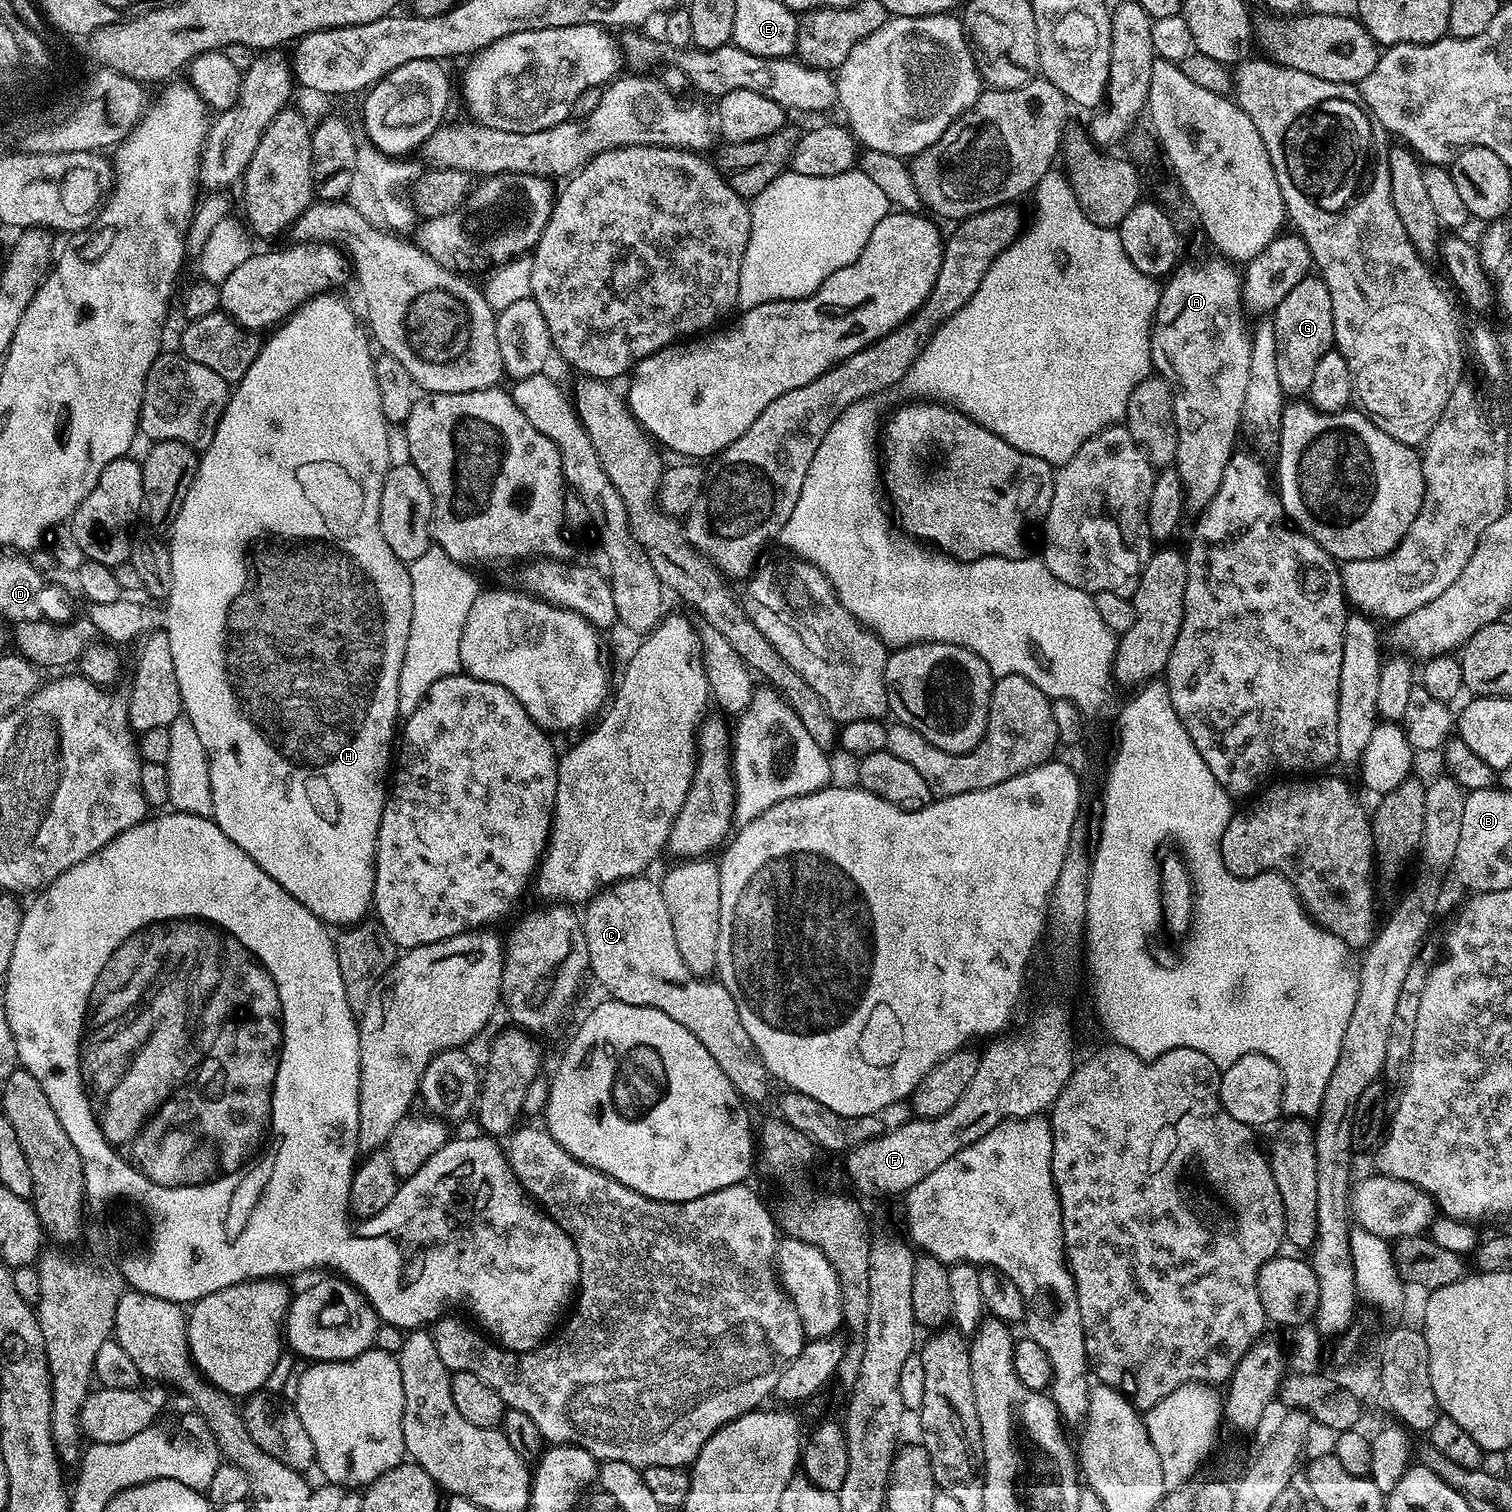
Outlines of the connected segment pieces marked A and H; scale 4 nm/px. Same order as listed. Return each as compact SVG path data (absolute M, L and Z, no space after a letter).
M1219 254L1211 255L1205 260L1185 259L1167 277L1168 285L1163 285L1156 319L1152 322L1152 367L1172 388L1178 438L1174 467L1184 483L1187 507L1195 510L1204 509L1214 494L1218 494L1222 474L1226 474L1232 453L1237 451L1236 435L1242 429L1252 353L1252 332L1244 307L1241 273L1233 261Z
M340 294L313 296L301 305L271 333L269 340L261 343L258 358L254 358L250 370L235 381L214 438L210 446L199 453L200 465L190 494L186 494L186 502L182 502L182 510L178 510L178 518L174 518L170 529L172 540L169 539L167 545L172 585L166 601L166 631L184 703L183 715L194 722L194 730L198 730L198 738L202 746L206 746L214 798L211 819L234 846L246 850L246 854L250 854L286 894L302 902L310 914L329 926L351 926L365 919L372 908L376 839L386 799L385 785L383 788L380 783L383 780L385 783L394 760L394 737L400 716L398 674L406 654L406 638L410 638L412 587L408 565L390 550L380 529L382 492L394 457L388 445L390 425L382 412L374 348L361 317L356 317L351 306L336 295Z

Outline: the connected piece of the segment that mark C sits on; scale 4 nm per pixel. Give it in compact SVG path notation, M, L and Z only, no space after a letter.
M641 874L632 876L628 880L621 880L619 884L605 887L597 892L591 900L587 901L586 907L583 909L585 912L582 912L582 923L586 934L586 950L588 951L588 967L591 979L593 976L608 991L605 993L613 1000L626 1002L630 1006L650 1006L651 1008L662 1010L662 1014L670 1014L670 1018L674 1018L674 1022L679 1022L682 1026L686 1026L686 1030L690 1030L690 1034L694 1034L694 1038L698 1038L698 1042L702 1042L702 1046L706 1046L706 1051L714 1057L714 1062L718 1062L718 1067L722 1070L722 1074L726 1074L726 1078L730 1078L730 1082L745 1101L751 1102L751 1100L766 1099L770 1077L762 1058L754 1050L754 1044L750 1042L750 1036L746 1034L746 1030L742 1027L742 1022L738 1019L738 1012L734 1010L734 1000L730 998L730 994L720 984L719 979L705 978L703 975L694 973L686 966L686 962L682 962L682 956L678 954L678 944L674 942L674 928L670 926L670 912L666 910L666 902L660 893L660 885L655 879L653 881L647 880L646 877L647 875Z

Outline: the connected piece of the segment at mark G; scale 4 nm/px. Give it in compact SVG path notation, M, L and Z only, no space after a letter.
M1317 275L1309 276L1298 282L1286 294L1272 314L1275 326L1275 342L1277 343L1278 382L1285 395L1292 398L1303 397L1314 380L1315 367L1318 360L1326 352L1331 351L1333 338L1333 300L1324 280Z

